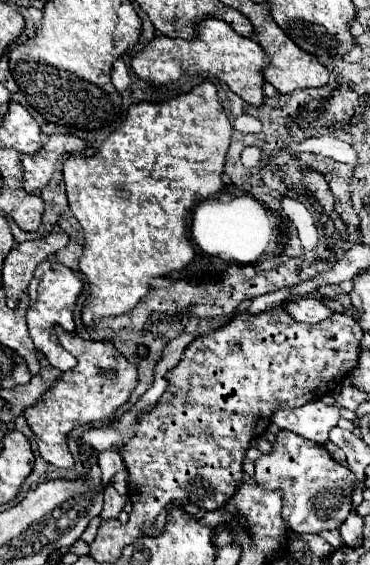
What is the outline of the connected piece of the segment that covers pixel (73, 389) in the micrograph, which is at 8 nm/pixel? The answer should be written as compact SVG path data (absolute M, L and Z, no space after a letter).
M62 327L56 329L56 335L62 347L76 357L78 365L70 371L64 371L54 383L54 389L50 389L50 393L46 393L46 397L42 397L38 405L26 409L24 417L32 433L36 435L36 445L40 455L54 467L70 469L72 455L68 451L66 435L76 425L100 419L112 419L116 409L124 405L130 393L134 391L138 373L136 367L110 341L84 341L76 333L64 331Z

